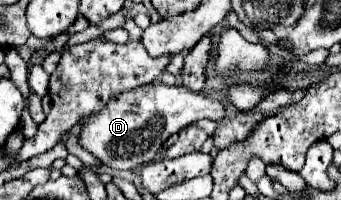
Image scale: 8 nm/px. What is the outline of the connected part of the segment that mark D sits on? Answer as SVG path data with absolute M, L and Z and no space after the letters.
M146 84L144 88L122 92L106 104L104 112L84 116L84 120L80 120L82 130L78 142L86 152L94 154L100 164L114 170L132 170L152 162L166 138L200 118L220 122L224 118L222 104L182 84Z

